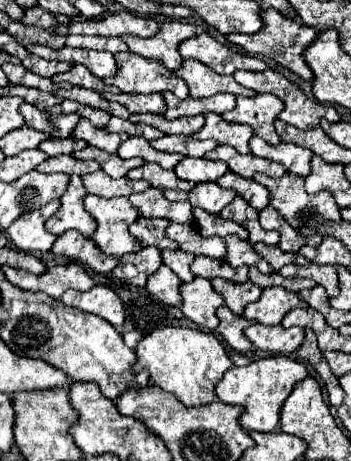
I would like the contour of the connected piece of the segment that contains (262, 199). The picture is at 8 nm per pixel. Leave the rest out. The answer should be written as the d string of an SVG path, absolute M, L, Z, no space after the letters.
M225 172L217 182L221 188L233 188L239 196L243 196L257 210L263 210L269 204L269 190L251 178L243 178L239 174Z

